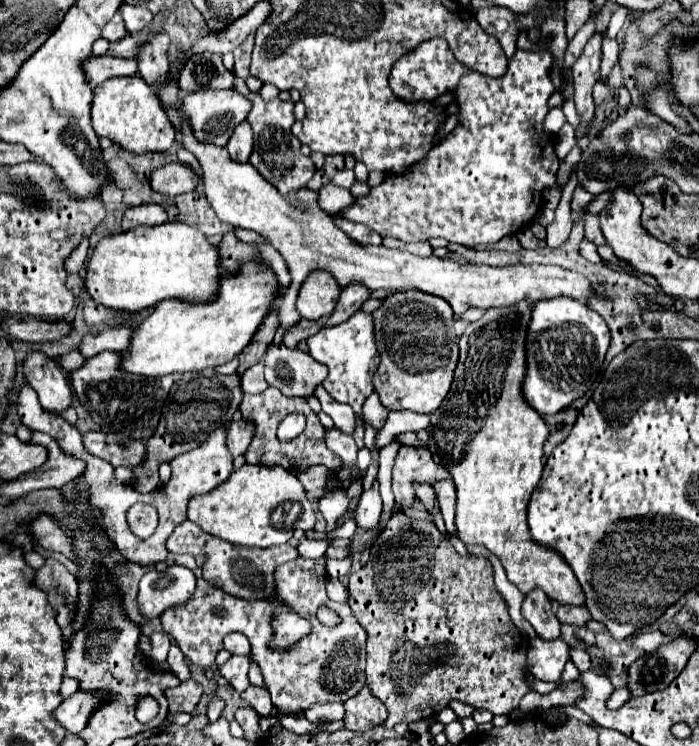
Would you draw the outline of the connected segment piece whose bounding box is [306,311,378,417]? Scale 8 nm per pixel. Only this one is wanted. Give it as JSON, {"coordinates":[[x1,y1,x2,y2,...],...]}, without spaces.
{"coordinates":[[358,311,354,317,348,321,336,325,336,327,326,327,320,329,316,335,312,335,308,341,310,355,320,361,322,365,328,367,328,377,322,383,324,389,330,393,334,401,346,403,354,409,354,413,360,417,360,409,366,401,366,397,374,391,372,389,372,375,376,373,378,365,378,349,376,349,376,339,374,339,374,321,370,313]]}

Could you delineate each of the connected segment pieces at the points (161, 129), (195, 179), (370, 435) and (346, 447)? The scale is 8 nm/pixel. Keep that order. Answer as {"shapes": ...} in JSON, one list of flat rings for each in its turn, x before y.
{"shapes":[[[138,75,108,79,94,89,92,129,98,137,108,137,132,153,166,151,174,143,174,127,166,117,164,105]],[[166,163,152,173,152,189,164,195,180,195,194,191,200,181,200,171,194,171,182,163]],[[360,417,362,419,362,423,364,423,364,445,370,449,370,455,372,455,372,459,374,461,378,461,378,447,376,447,376,431,374,431,374,427,372,425,368,425,366,421,364,421,364,417]],[[328,429,326,431,326,443,328,443,328,449,332,449,332,453,336,453,336,457,340,457,344,467,350,467,352,473,358,473,356,471,358,447,354,443,354,437,344,435,338,429]]]}

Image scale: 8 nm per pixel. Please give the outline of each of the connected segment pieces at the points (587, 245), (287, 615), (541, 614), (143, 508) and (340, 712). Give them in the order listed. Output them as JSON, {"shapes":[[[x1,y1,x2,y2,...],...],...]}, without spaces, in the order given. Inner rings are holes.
{"shapes":[[[585,237,582,239,580,245,580,254,591,263,605,263,597,252,597,247]],[[288,607,276,609,272,627,274,627,274,639,272,639,274,647,290,647,310,631,310,623,306,619,298,617]],[[540,589,536,593,528,593,522,603,522,617,536,629,536,633,544,639,556,639,560,635,560,621,552,611,552,603]],[[134,505,128,509,128,525,136,537,150,537,158,525,158,515,152,505]],[[312,705,310,709,304,711,304,717,320,723,320,721,336,721,344,717,344,705]]]}

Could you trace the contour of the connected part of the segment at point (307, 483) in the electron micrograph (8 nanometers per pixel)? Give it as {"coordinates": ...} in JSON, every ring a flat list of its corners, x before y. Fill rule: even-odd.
{"coordinates":[[310,465,310,469,296,469,294,475,302,481,304,489,312,493,316,499,324,495,326,477,328,477,328,469,324,465]]}

